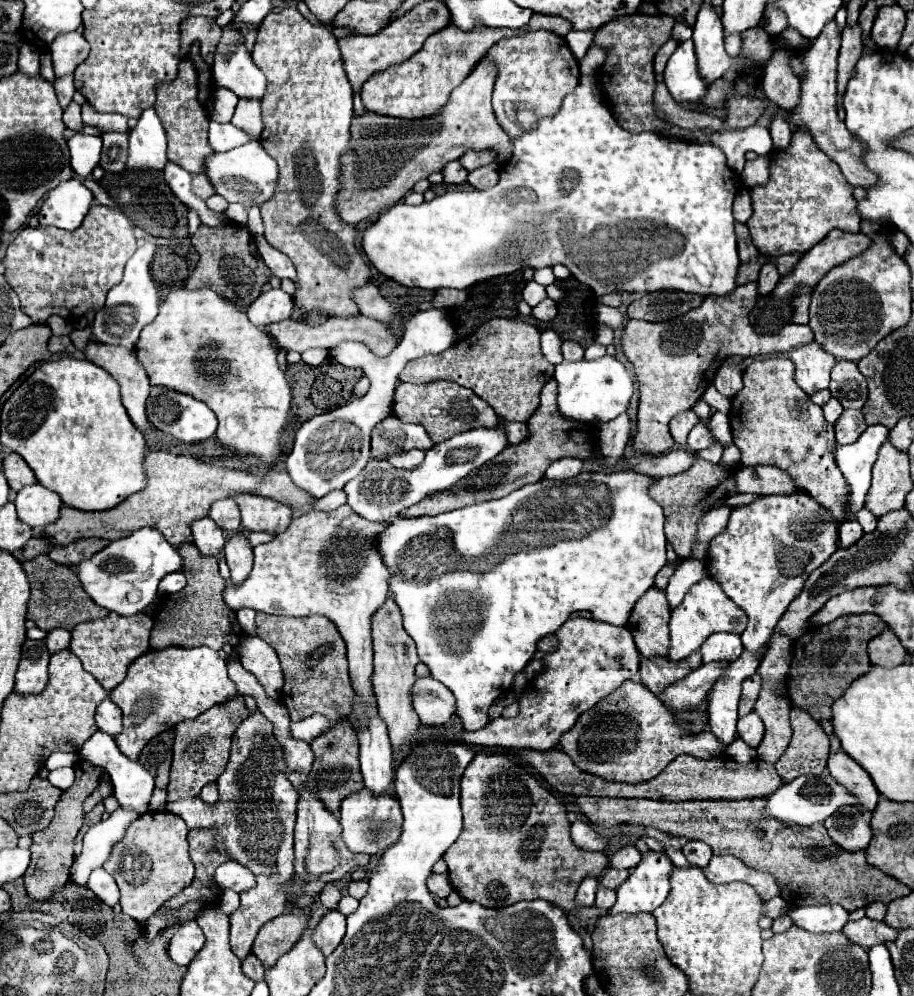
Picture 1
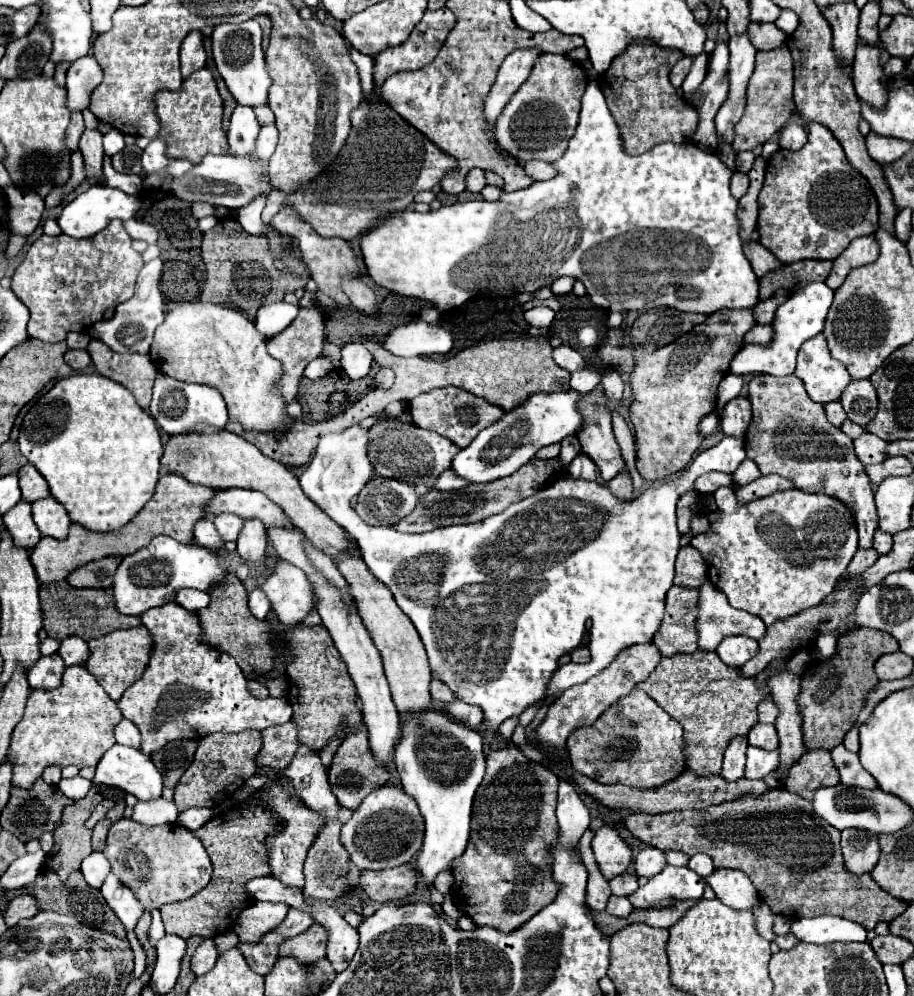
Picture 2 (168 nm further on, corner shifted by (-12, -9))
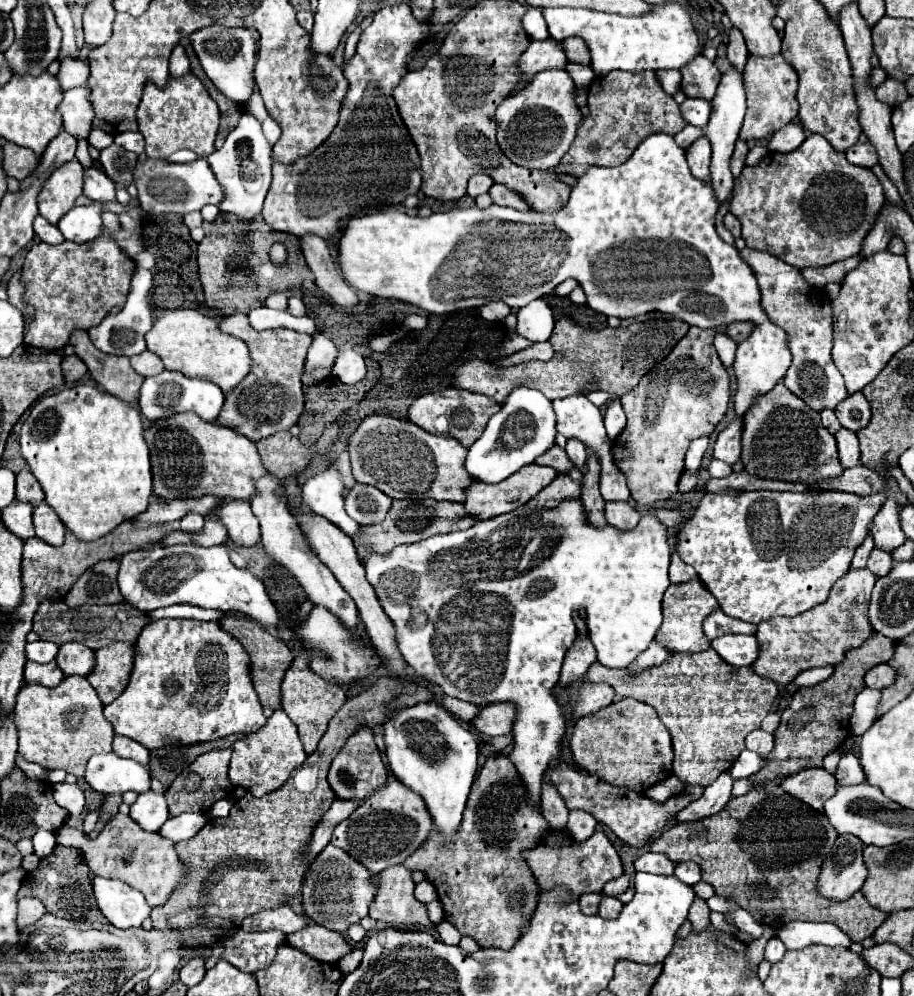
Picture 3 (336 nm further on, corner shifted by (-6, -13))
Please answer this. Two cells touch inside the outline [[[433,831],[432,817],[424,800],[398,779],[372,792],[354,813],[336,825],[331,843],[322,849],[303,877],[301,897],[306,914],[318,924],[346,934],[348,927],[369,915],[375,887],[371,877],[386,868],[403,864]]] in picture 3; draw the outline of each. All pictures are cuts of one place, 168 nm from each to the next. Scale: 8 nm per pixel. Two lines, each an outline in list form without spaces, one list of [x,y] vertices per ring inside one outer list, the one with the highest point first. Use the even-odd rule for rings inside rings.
[[[393,779],[374,790],[354,813],[336,825],[331,843],[376,875],[388,867],[403,864],[428,839],[431,831],[432,817],[424,800],[398,779]]]
[[[328,844],[303,877],[301,897],[306,914],[313,924],[346,934],[350,925],[361,922],[362,918],[369,915],[370,901],[373,901],[375,893],[371,877],[373,873],[351,858],[345,850]]]

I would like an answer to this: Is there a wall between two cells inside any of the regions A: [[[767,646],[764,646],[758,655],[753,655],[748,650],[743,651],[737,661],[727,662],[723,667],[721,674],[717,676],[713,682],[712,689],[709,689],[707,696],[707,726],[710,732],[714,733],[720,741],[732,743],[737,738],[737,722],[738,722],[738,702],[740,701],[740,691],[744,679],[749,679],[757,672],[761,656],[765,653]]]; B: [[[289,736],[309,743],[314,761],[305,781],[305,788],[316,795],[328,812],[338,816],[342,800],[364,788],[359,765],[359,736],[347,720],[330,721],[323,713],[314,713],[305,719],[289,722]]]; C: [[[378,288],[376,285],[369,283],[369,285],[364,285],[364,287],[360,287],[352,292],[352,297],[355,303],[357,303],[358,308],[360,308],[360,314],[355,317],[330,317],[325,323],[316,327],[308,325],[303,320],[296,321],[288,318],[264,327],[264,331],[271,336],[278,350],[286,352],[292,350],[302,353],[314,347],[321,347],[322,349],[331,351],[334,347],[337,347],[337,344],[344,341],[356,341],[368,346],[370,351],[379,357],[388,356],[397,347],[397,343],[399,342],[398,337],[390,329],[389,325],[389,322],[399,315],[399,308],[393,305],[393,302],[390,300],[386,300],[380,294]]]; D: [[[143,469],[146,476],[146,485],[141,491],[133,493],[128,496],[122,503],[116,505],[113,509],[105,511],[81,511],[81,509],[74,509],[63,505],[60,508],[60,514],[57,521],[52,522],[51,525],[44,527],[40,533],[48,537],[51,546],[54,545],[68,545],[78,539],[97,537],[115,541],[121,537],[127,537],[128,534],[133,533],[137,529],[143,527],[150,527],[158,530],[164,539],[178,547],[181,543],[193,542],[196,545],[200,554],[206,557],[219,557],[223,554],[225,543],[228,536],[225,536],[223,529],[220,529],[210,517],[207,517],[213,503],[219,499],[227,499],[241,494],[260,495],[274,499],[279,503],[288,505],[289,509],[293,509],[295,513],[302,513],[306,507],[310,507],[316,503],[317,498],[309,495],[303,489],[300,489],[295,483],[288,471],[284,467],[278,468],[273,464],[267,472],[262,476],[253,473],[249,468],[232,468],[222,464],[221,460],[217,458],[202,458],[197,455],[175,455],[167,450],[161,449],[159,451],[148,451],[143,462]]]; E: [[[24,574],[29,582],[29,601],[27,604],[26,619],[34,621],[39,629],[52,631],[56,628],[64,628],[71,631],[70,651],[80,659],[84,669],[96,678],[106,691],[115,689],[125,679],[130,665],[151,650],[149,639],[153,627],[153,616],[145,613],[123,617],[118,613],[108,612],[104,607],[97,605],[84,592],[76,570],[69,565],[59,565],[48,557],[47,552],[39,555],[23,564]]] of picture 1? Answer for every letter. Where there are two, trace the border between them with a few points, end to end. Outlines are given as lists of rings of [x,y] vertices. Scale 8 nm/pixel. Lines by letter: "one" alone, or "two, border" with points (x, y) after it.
A: one
B: two, border (336, 723), (322, 734), (309, 744)
C: two, border (360, 314), (382, 320), (388, 324)
D: two, border (206, 516), (198, 518), (190, 526), (193, 541)
E: two, border (108, 612), (103, 617), (78, 623), (71, 631)

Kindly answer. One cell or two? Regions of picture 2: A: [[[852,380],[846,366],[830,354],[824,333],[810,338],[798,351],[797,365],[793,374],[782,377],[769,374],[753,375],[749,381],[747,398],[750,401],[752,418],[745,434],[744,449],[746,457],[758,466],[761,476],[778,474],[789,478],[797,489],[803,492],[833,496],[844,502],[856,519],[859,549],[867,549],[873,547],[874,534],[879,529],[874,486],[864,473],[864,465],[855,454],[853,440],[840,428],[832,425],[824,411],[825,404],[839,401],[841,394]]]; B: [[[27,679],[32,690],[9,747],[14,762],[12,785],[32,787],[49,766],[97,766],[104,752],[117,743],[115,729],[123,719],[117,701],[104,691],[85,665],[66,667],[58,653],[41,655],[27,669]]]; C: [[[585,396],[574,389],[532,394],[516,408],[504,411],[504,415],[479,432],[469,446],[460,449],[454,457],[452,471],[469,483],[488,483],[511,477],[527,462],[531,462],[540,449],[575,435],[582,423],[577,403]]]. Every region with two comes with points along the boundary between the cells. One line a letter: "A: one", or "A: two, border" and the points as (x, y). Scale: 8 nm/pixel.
A: two, border (793, 374), (803, 384), (805, 392), (814, 401), (823, 405)
B: two, border (66, 667), (58, 687), (32, 690)
C: one

